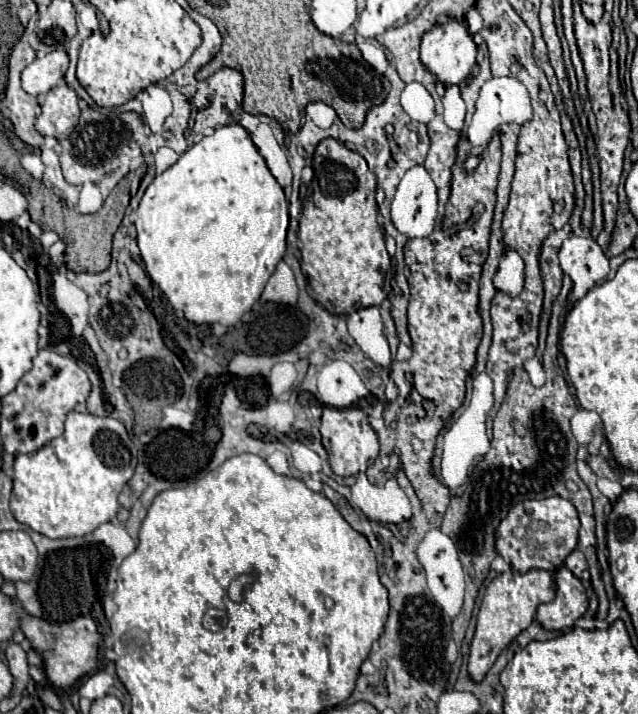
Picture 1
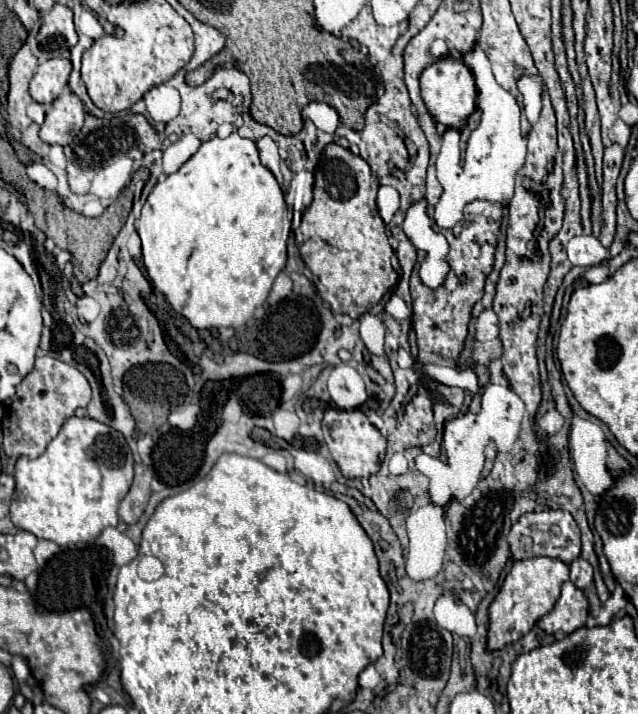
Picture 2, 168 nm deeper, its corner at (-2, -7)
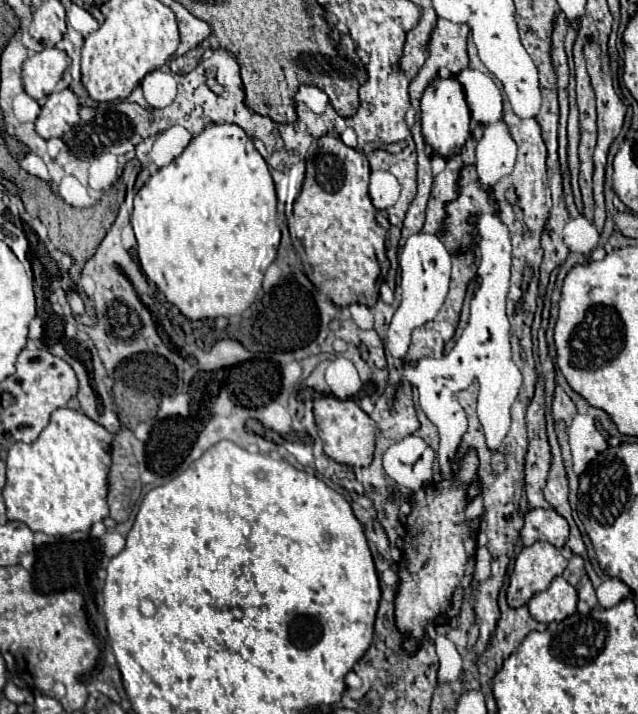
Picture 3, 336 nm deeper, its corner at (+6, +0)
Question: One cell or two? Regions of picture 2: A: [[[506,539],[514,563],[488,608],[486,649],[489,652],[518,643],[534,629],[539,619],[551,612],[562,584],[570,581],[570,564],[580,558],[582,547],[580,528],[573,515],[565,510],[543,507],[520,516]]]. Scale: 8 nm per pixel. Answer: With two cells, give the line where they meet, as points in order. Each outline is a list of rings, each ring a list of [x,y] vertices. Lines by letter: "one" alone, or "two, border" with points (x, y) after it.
A: two, border (514, 561), (528, 557), (545, 556), (560, 559), (569, 565)

